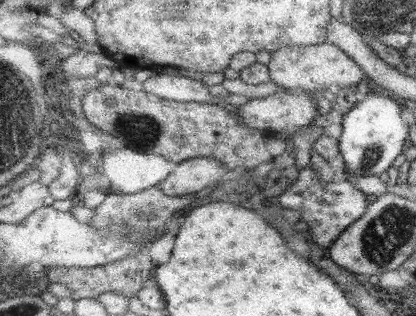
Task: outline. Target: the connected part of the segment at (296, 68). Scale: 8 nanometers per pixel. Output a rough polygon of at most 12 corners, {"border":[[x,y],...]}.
{"border":[[342,48],[271,53],[271,79],[293,92],[355,87],[366,71]]}

